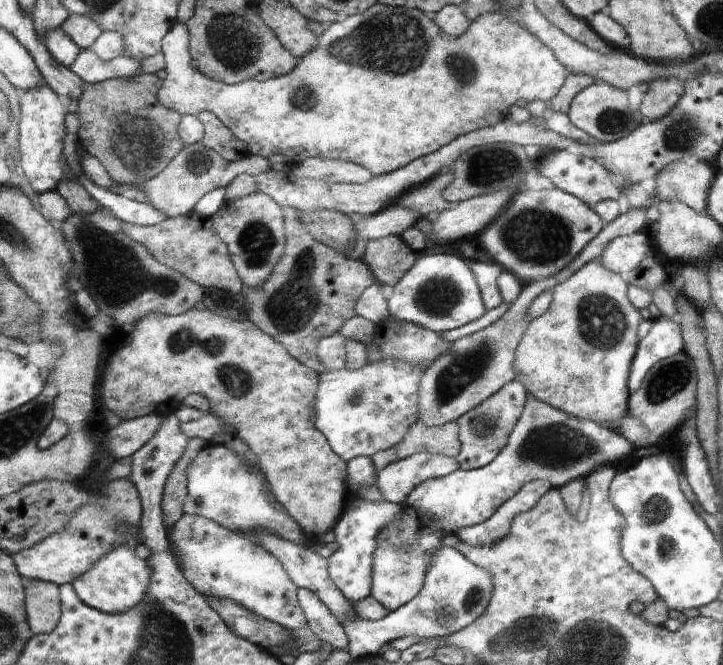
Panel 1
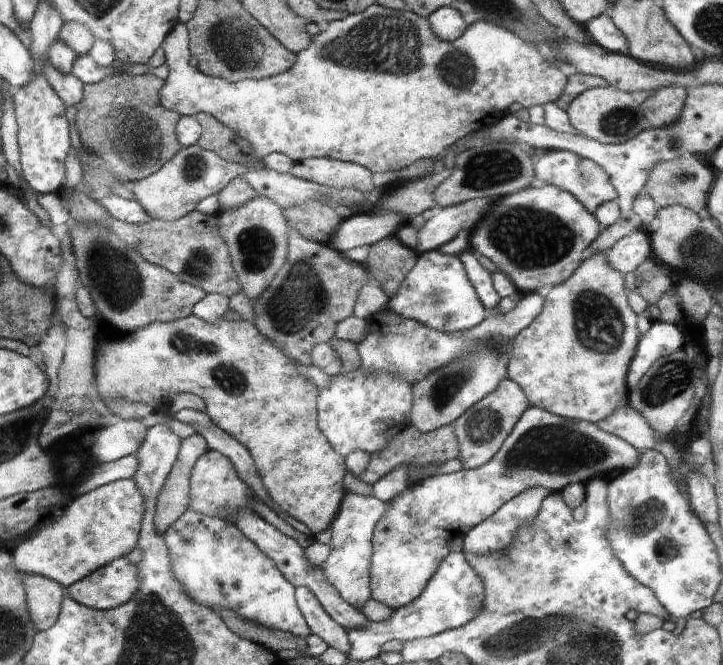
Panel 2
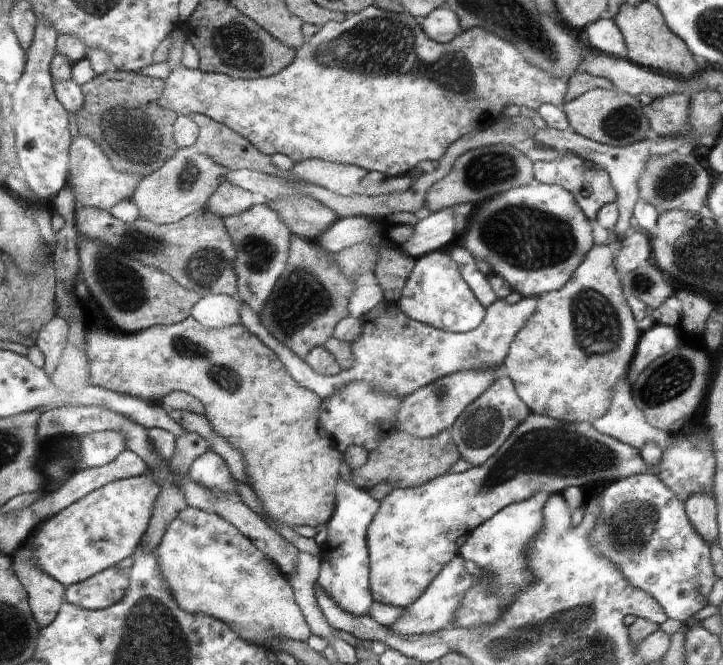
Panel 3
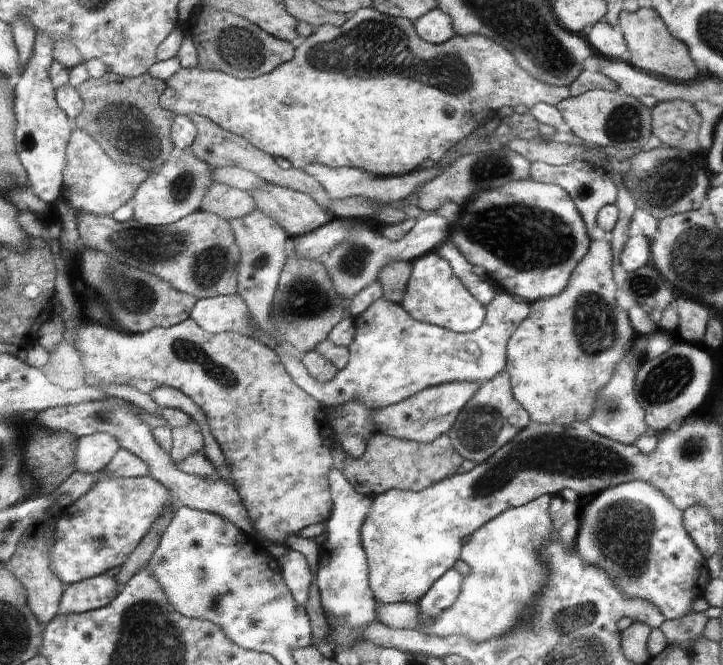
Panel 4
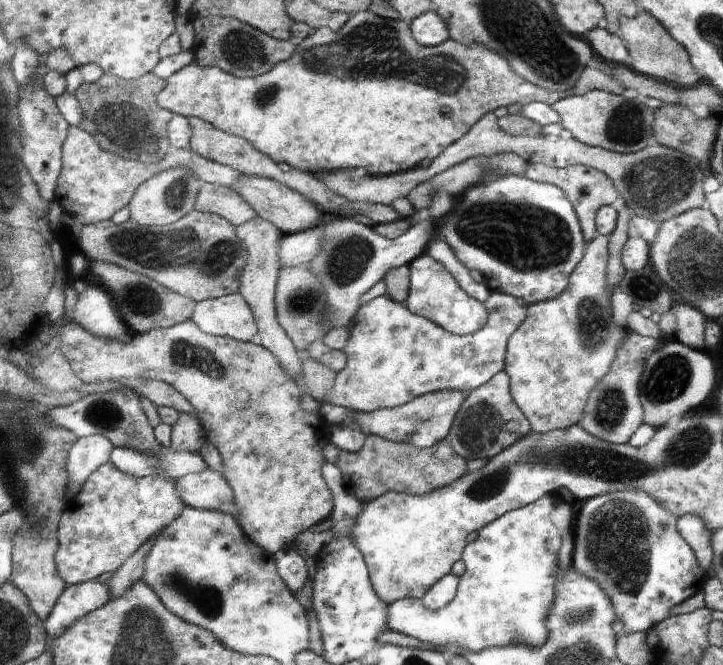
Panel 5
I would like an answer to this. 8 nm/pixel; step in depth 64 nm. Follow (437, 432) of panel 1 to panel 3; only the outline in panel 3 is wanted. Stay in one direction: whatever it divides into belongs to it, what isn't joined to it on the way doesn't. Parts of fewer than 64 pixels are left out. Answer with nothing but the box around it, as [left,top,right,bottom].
[351,429,461,491]

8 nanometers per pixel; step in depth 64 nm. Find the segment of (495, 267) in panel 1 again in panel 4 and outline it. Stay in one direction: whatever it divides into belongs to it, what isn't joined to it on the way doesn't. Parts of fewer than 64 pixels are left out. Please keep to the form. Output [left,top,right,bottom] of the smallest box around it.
[434,242,498,305]

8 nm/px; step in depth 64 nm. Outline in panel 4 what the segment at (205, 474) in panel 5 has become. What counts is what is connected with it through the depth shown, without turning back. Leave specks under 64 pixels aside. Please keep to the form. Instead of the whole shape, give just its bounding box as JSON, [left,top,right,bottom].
[37,396,253,535]

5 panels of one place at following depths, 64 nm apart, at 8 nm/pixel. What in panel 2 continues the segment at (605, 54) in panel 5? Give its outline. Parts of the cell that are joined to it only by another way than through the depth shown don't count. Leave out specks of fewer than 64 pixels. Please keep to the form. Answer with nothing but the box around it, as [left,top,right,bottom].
[584,13,628,55]

